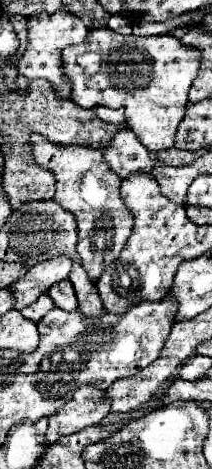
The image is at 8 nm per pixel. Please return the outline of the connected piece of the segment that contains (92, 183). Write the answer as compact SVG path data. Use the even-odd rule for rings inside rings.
M33 133L31 135L31 153L39 165L55 173L57 191L53 199L75 215L77 227L79 227L77 253L91 281L97 281L103 269L119 257L133 229L133 217L119 193L121 179L109 169L109 165L105 165L99 149L81 147L81 145L59 147L59 145L49 143L39 133Z

